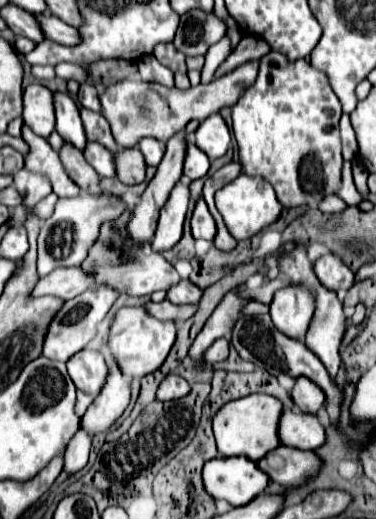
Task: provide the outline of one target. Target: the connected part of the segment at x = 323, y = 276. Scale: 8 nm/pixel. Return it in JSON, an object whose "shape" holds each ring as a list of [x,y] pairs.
{"shape":[[[334,253],[320,257],[314,263],[314,271],[316,271],[316,277],[320,279],[320,283],[332,291],[350,289],[354,283],[354,271],[348,265],[344,265],[344,261],[340,257],[336,257]]]}

